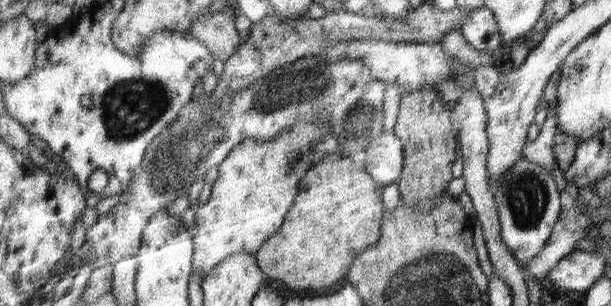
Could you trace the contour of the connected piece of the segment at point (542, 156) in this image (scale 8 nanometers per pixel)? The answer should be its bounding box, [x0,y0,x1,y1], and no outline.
[524,109,558,171]

